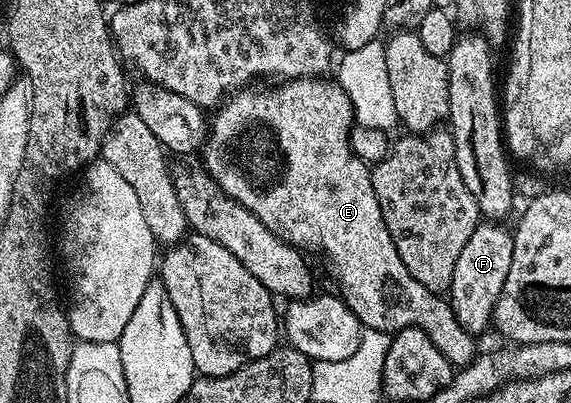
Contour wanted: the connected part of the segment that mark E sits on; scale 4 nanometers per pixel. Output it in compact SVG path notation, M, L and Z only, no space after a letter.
M311 77L308 79L292 79L288 85L270 85L267 91L250 91L251 89L239 89L229 96L213 112L212 118L208 123L209 135L204 144L204 150L201 152L200 158L204 162L204 170L213 177L216 185L220 185L220 189L228 197L232 197L240 205L244 205L244 209L251 211L256 218L269 231L273 231L274 236L283 239L285 243L292 247L301 249L303 252L323 251L326 259L330 262L330 271L334 274L334 279L338 282L337 290L340 292L341 298L352 309L352 313L358 315L358 319L362 322L363 328L371 327L377 331L385 331L393 333L395 331L403 331L409 327L421 327L424 333L428 333L428 337L432 341L432 345L436 345L436 349L440 349L440 353L449 361L451 368L461 369L473 363L479 354L480 348L477 347L475 336L470 335L460 325L460 321L456 321L456 313L450 308L449 302L441 294L429 291L424 285L420 285L420 281L416 281L416 277L412 277L412 273L408 273L408 269L400 261L400 253L396 253L396 245L392 241L392 233L388 233L388 225L384 225L384 217L380 209L380 201L376 201L376 193L372 189L372 177L370 176L371 168L363 161L350 147L350 132L355 126L354 110L348 101L348 97L344 93L344 89L338 86L337 82L330 81L322 77Z

